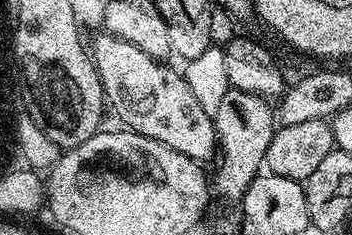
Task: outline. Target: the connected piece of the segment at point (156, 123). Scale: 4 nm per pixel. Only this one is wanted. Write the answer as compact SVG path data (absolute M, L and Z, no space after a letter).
M100 32L90 42L91 58L100 76L103 97L125 129L167 144L195 162L207 163L217 155L213 115L200 105L183 73L148 56L140 48L111 34Z

